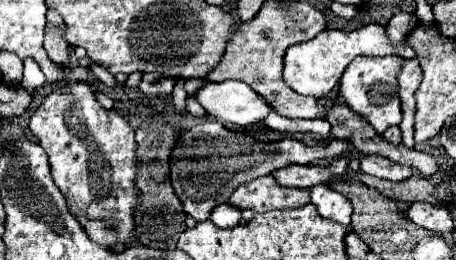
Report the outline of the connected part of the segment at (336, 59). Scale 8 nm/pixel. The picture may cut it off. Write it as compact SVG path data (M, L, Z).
M369 24L357 30L347 32L338 29L325 29L309 42L301 42L299 46L291 46L287 50L287 66L283 68L283 80L299 94L323 98L327 96L335 84L339 82L345 68L357 56L401 56L415 58L415 48L403 38L397 44L391 44L385 28L379 24Z

